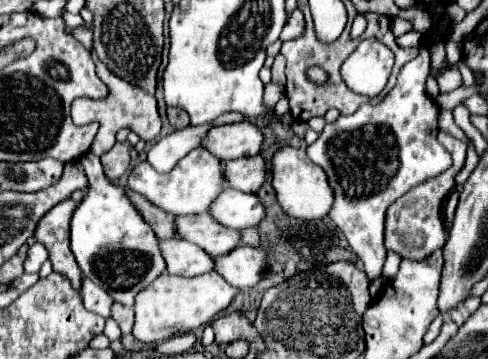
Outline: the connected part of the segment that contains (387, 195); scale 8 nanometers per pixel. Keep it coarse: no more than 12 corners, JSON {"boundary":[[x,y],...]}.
{"boundary":[[428,48],[380,104],[326,124],[308,158],[330,218],[364,262],[386,260],[384,216],[452,166],[426,92]]}

